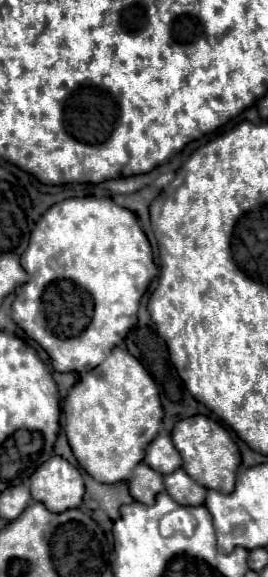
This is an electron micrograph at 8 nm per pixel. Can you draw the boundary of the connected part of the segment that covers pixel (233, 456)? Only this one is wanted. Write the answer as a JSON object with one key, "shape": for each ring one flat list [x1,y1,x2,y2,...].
{"shape":[[194,415,188,419,182,419,172,429,172,441,176,449,182,455,182,469,200,485,206,489,216,489,220,493,230,493,236,471,240,465,240,451,230,433,212,417,208,415]]}

